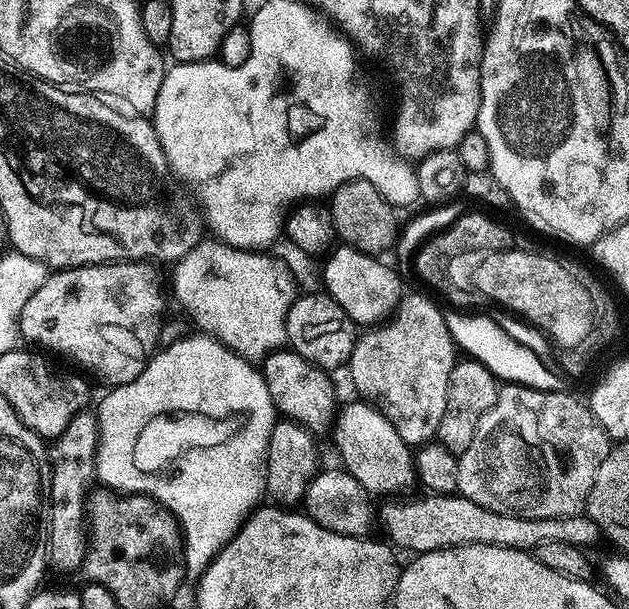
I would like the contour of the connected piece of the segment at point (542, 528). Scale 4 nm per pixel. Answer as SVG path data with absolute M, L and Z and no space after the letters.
M433 495L423 496L425 499L416 499L413 503L396 503L400 501L388 501L385 507L378 511L378 519L382 524L382 531L389 535L397 548L405 547L411 553L423 553L426 551L441 551L447 547L465 547L467 543L478 545L490 545L491 547L509 547L515 551L535 552L538 545L546 545L546 541L562 541L566 545L574 545L581 549L588 549L591 543L601 542L602 536L598 525L589 519L587 514L581 513L570 517L550 517L549 519L531 519L530 517L510 517L506 513L494 513L474 501L465 499L463 495Z

